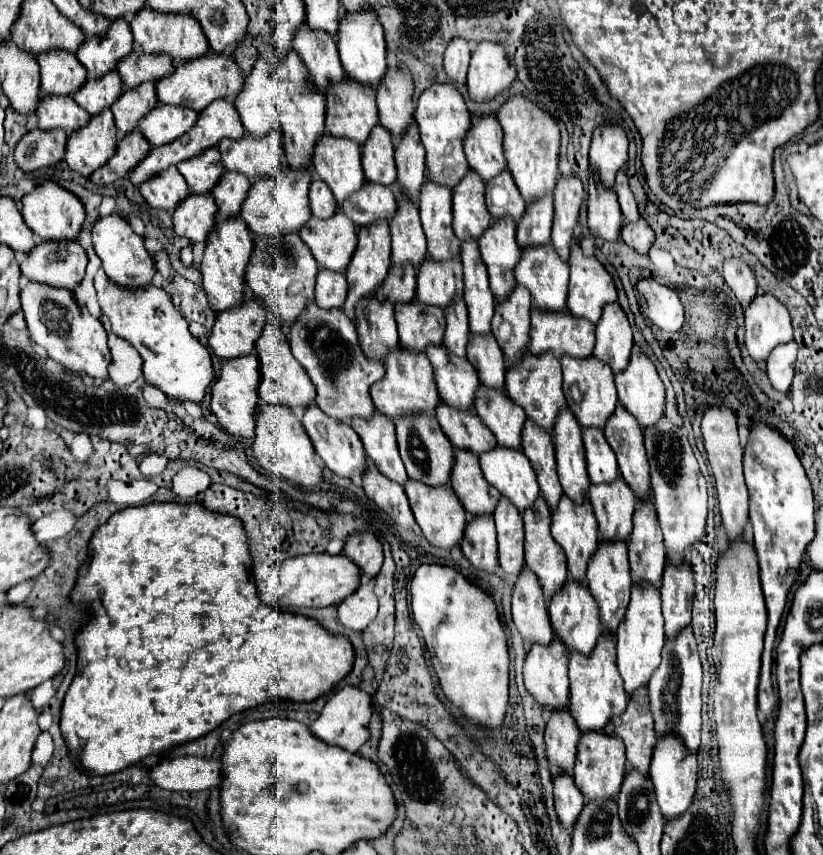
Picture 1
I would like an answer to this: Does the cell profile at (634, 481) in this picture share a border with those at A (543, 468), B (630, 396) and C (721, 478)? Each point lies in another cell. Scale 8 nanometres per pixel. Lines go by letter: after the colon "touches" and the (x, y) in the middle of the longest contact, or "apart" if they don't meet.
A: apart
B: touches (630, 413)
C: apart

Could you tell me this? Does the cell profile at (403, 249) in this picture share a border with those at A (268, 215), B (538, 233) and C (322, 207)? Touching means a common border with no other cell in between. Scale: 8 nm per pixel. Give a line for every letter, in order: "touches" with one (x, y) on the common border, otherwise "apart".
A: apart
B: apart
C: apart

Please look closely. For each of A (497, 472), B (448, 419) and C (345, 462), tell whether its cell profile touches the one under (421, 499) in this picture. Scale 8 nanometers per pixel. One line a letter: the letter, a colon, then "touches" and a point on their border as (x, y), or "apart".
A: apart
B: apart
C: apart

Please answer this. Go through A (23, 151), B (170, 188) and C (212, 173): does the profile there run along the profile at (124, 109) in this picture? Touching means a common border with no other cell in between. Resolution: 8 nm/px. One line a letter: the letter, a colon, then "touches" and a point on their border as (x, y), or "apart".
A: apart
B: apart
C: apart

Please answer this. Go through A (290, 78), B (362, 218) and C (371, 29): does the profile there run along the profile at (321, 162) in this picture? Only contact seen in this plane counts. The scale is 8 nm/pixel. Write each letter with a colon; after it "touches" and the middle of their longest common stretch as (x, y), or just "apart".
A: touches (313, 150)
B: touches (353, 193)
C: apart

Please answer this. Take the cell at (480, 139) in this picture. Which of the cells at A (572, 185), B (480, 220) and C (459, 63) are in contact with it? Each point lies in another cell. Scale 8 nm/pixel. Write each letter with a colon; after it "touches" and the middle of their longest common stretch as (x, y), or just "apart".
A: apart
B: touches (478, 174)
C: apart

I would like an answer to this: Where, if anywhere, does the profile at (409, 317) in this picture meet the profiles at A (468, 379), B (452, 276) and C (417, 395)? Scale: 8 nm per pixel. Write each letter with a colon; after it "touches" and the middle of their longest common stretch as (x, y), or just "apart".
A: touches (432, 344)
B: touches (428, 304)
C: touches (408, 350)

